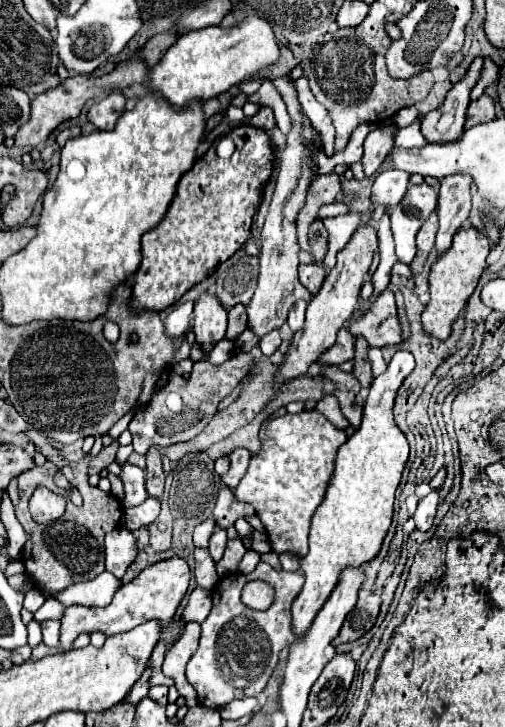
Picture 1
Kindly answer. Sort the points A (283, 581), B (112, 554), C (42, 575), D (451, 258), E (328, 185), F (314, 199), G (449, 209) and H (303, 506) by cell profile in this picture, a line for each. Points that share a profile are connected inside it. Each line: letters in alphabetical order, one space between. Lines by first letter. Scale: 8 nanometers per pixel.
A
B
C
D
E F
G
H

